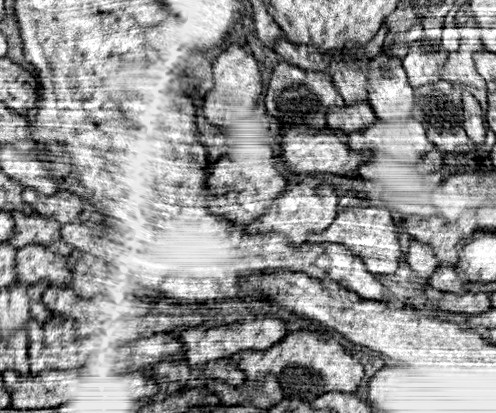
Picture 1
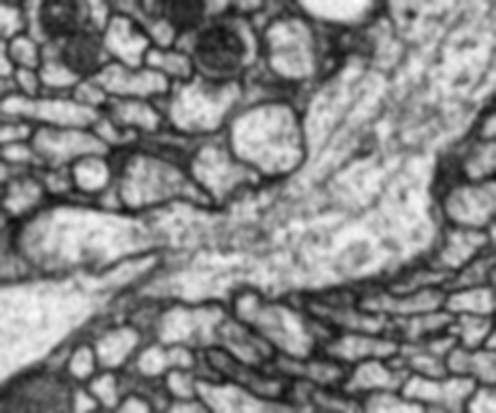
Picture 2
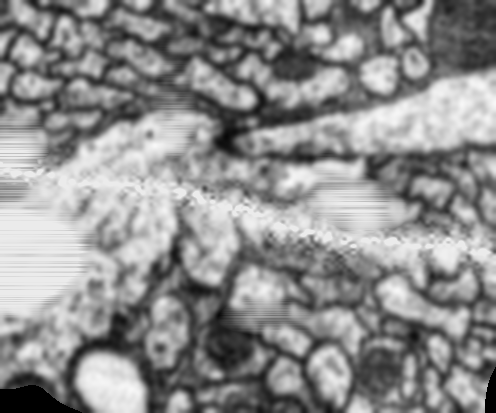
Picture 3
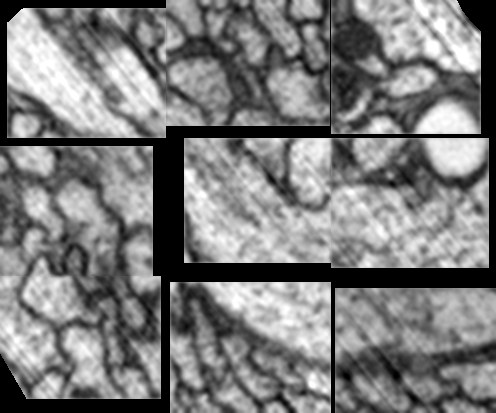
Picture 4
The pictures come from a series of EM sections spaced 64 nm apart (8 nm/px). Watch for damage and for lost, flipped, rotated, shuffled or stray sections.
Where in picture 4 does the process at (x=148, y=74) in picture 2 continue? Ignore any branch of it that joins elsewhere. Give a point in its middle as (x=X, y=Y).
(x=270, y=4)

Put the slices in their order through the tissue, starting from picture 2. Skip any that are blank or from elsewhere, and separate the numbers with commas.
2, 4, 3, 1

